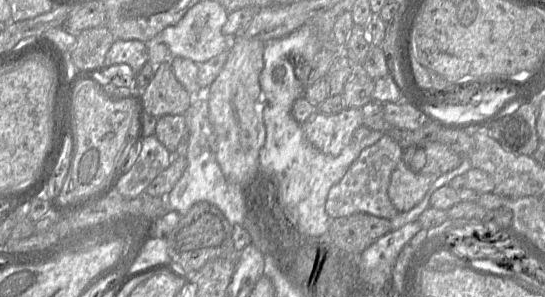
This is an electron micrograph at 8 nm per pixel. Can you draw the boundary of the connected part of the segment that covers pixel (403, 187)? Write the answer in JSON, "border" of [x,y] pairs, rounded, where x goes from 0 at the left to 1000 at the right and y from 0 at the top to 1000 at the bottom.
{"border":[[[736,539],[716,596],[714,670],[732,717],[747,714],[774,677],[802,599],[761,582]]]}

